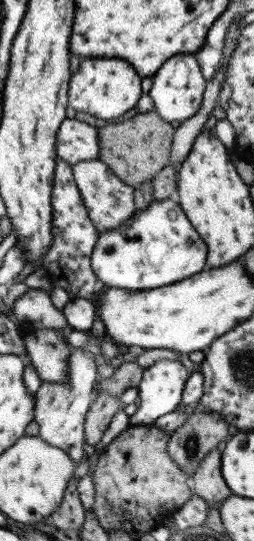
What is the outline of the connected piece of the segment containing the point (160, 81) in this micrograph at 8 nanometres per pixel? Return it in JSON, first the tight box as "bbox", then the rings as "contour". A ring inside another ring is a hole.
{"bbox":[147,53,205,123],"contour":[[[182,53],[168,58],[150,78],[151,86],[147,94],[152,99],[153,110],[162,120],[167,123],[172,120],[181,122],[189,119],[199,109],[205,80],[194,58],[194,53]]]}

